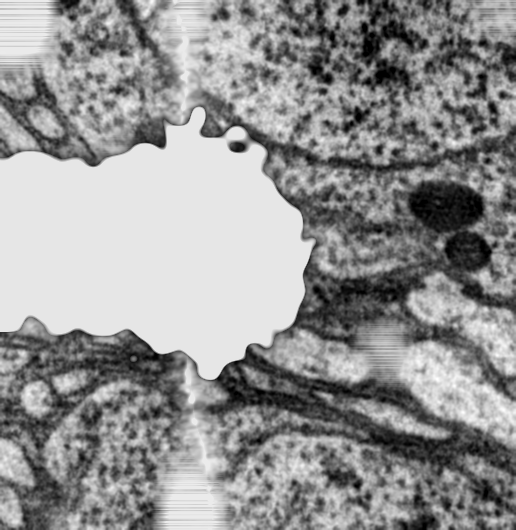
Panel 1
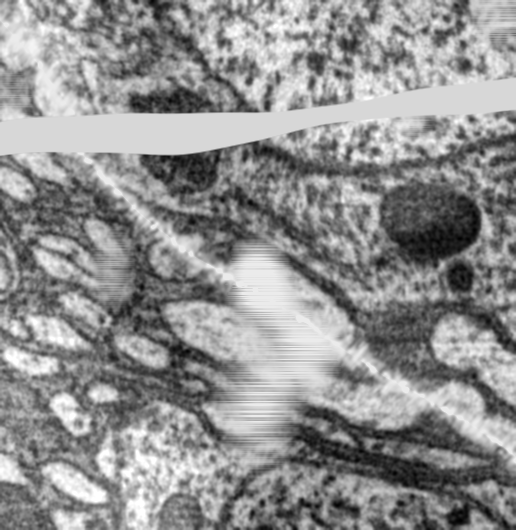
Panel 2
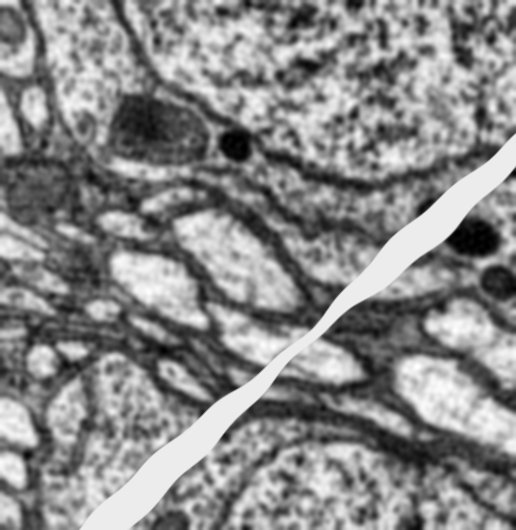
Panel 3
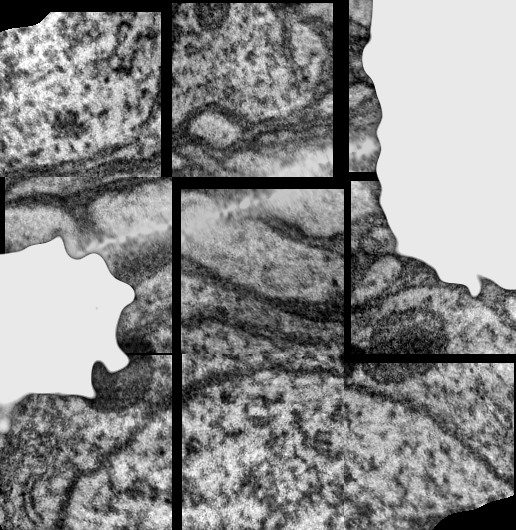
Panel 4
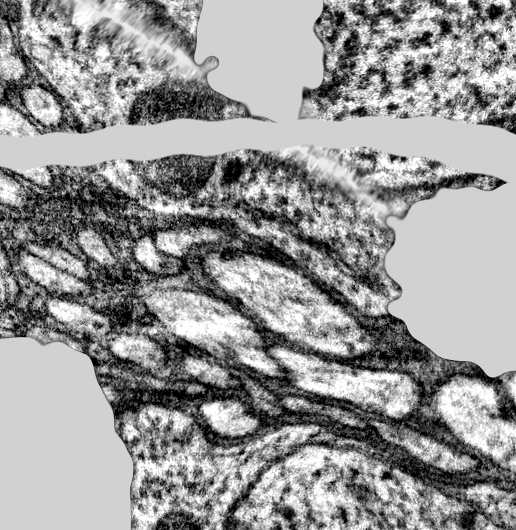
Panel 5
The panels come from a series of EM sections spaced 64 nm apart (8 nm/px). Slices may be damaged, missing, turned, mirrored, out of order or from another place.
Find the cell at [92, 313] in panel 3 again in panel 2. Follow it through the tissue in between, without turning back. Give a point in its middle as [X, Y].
[144, 350]

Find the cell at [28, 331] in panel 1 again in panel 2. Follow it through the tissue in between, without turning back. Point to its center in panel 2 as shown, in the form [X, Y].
[49, 331]

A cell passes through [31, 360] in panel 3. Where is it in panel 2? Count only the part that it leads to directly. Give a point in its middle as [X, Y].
[67, 407]

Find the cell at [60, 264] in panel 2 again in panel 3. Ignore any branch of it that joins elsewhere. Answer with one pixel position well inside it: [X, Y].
[9, 249]

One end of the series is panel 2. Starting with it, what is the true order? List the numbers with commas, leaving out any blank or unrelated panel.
2, 5, 4, 1, 3

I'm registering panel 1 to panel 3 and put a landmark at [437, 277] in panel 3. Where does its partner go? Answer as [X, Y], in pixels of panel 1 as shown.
[409, 245]

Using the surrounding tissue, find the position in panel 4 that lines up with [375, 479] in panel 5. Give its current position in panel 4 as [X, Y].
[56, 141]

